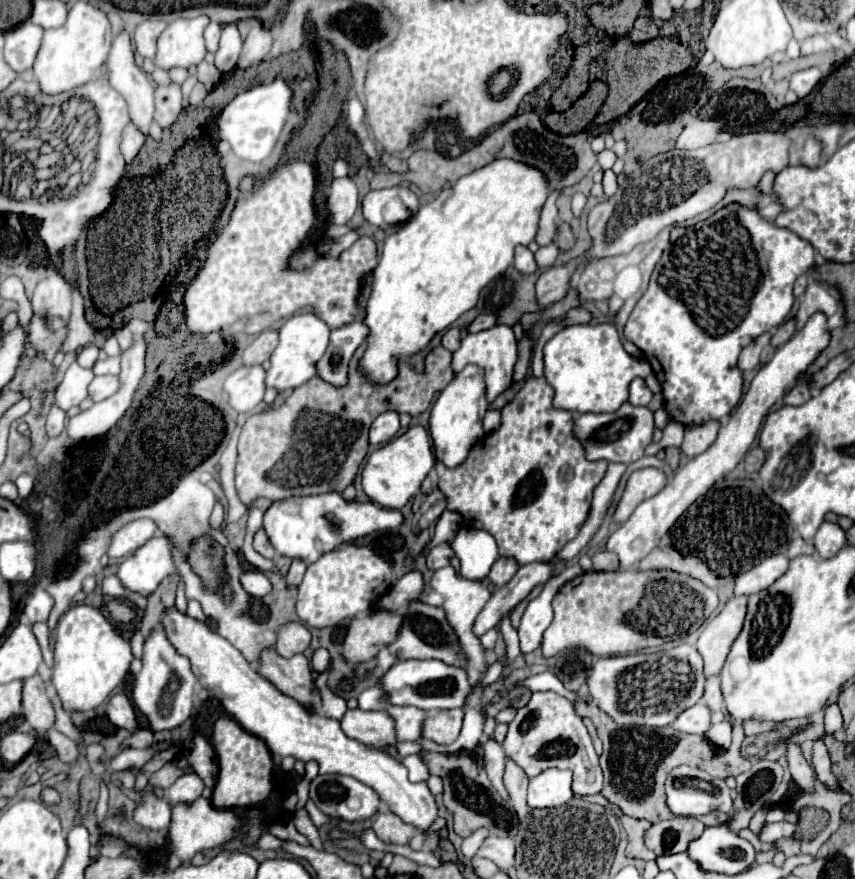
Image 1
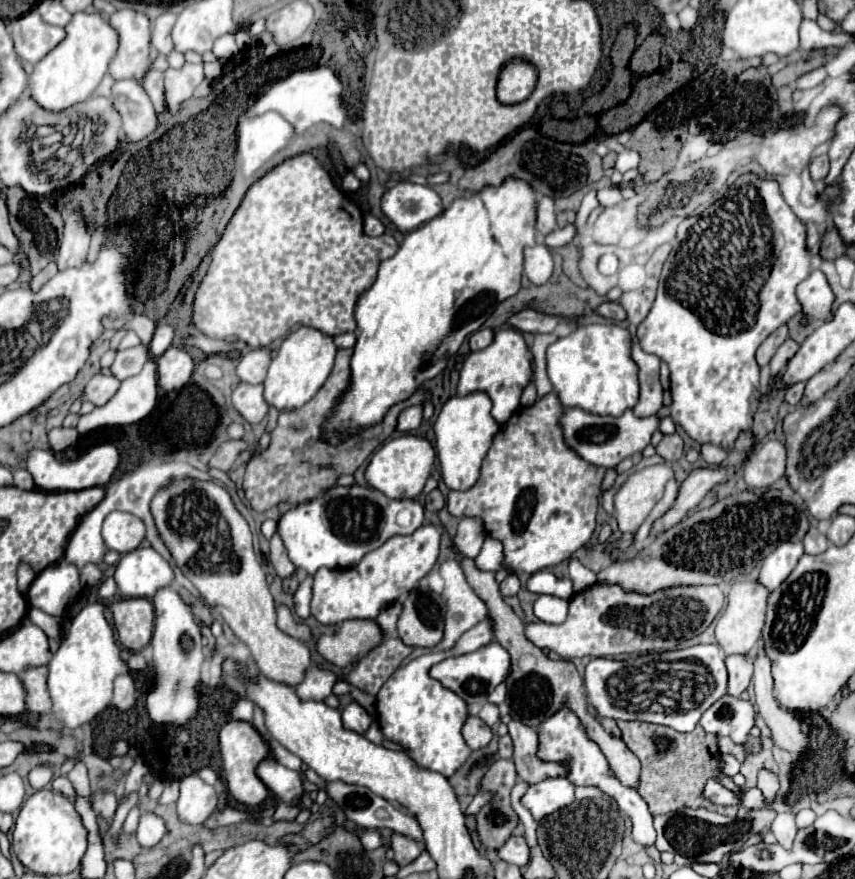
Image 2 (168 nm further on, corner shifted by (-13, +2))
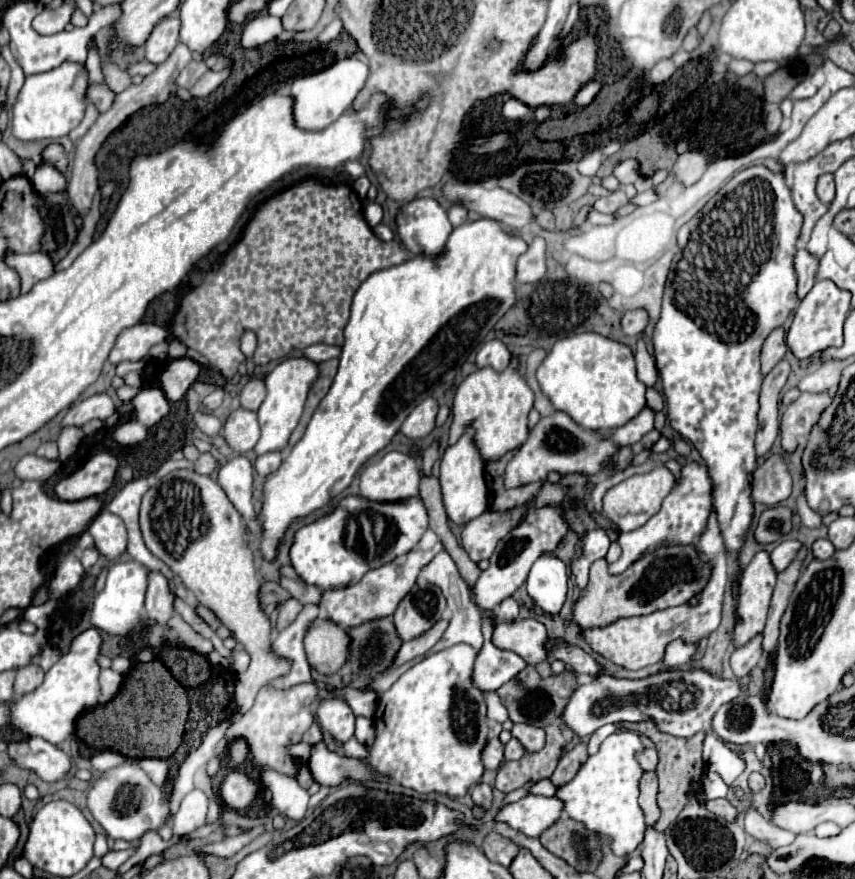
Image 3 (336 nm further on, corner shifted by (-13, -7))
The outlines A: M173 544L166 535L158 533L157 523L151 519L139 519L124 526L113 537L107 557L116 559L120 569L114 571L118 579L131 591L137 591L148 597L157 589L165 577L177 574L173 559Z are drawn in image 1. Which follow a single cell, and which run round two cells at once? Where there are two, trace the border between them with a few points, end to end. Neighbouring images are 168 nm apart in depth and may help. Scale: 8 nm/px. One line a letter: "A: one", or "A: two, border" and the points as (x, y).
A: two, border (157, 532), (131, 554), (117, 561)

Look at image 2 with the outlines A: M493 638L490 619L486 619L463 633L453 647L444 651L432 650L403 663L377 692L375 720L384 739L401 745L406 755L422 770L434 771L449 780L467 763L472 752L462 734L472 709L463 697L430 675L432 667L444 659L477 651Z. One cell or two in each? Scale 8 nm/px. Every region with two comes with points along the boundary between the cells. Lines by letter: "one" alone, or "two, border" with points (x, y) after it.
A: one

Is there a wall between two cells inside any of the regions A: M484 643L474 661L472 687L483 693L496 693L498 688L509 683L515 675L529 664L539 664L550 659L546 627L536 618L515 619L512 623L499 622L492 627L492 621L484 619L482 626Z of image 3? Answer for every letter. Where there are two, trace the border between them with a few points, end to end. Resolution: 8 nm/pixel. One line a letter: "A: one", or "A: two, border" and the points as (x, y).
A: two, border (493, 628), (491, 630), (491, 640), (499, 647), (516, 653), (527, 665)

